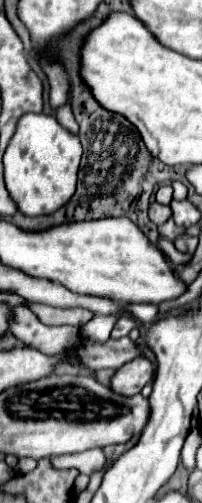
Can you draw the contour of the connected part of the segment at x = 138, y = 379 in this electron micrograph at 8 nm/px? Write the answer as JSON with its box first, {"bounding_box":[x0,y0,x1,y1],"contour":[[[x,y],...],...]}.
{"bounding_box":[110,356,154,396],"contour":[[[140,356],[116,370],[116,374],[110,380],[110,388],[116,394],[132,396],[138,394],[152,380],[152,374],[154,374],[154,364],[146,356]]]}

